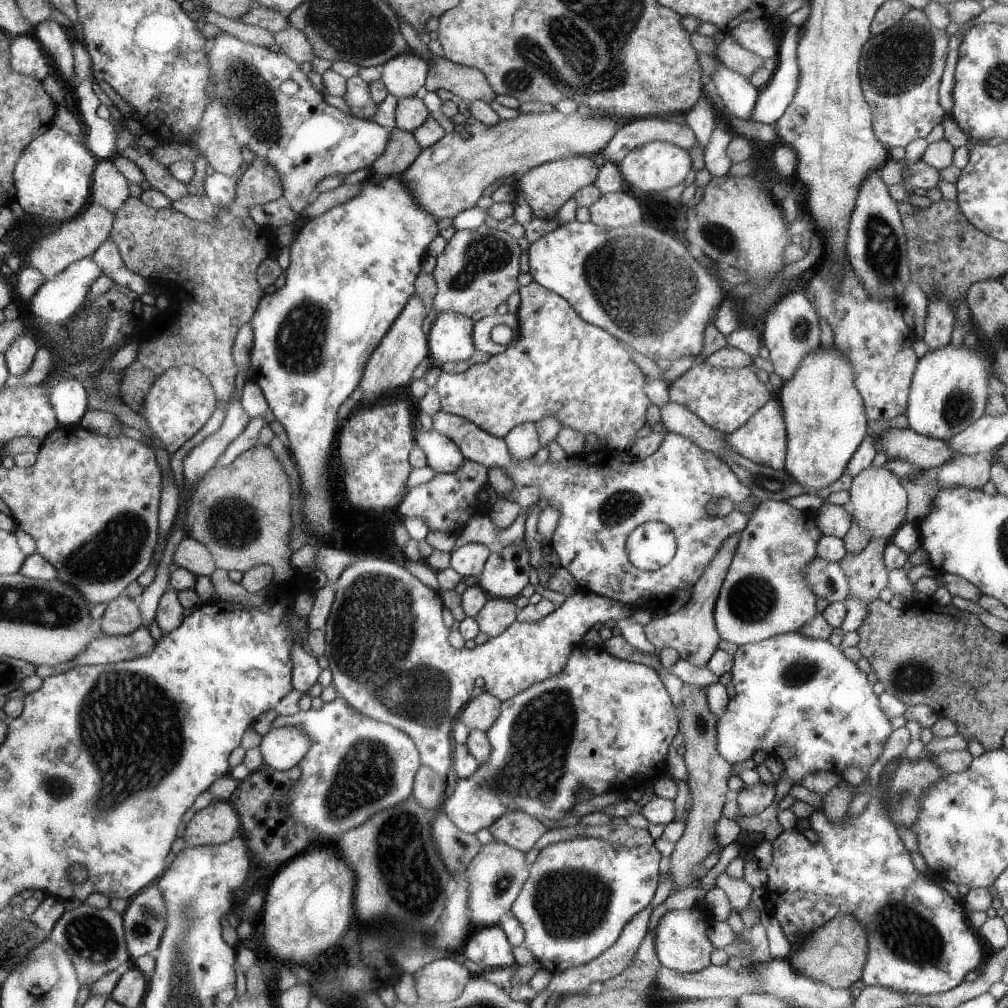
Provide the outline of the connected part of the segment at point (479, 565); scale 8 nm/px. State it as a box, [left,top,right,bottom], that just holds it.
[450,543,491,578]

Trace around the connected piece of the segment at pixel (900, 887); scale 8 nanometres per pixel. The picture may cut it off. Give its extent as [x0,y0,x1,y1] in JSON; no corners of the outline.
[764,786,983,994]

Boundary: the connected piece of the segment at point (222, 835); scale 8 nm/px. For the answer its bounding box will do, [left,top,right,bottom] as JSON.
[183,800,241,847]

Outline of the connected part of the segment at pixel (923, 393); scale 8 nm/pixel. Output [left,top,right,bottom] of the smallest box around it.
[905,343,991,441]

